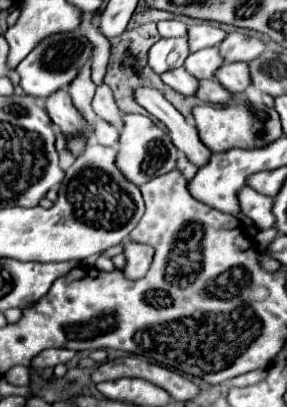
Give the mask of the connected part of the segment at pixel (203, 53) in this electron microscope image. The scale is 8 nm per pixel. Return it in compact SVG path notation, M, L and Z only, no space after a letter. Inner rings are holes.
M217 47L201 49L199 53L191 53L185 59L185 69L197 79L213 79L213 73L219 69L219 65L223 65L223 59Z

